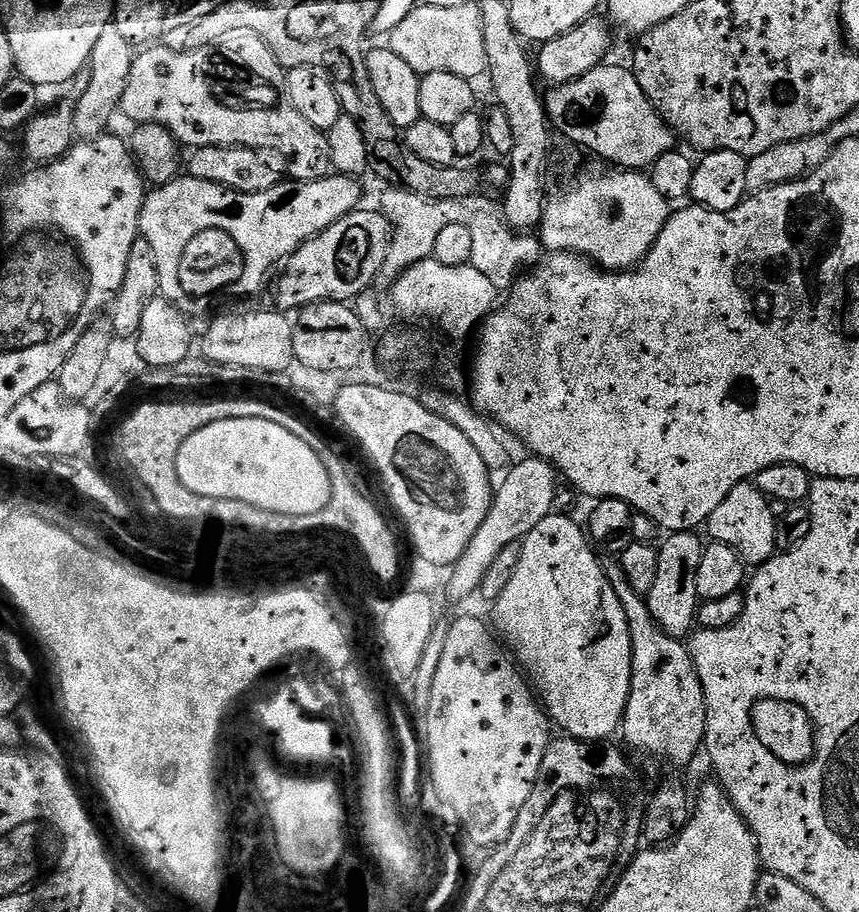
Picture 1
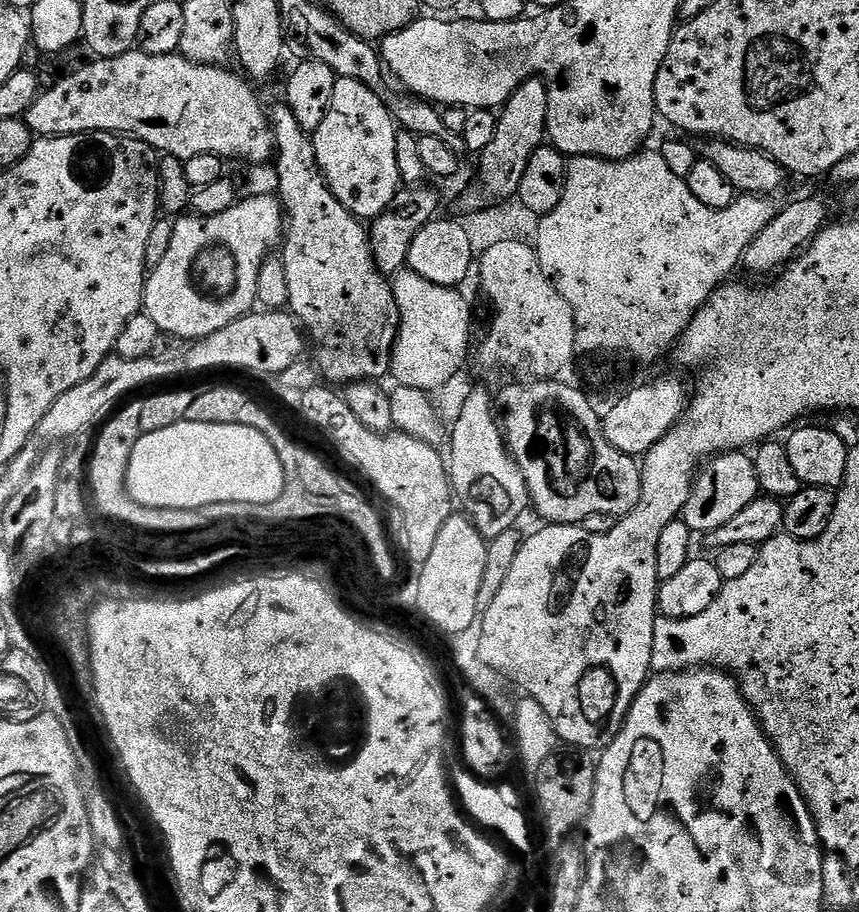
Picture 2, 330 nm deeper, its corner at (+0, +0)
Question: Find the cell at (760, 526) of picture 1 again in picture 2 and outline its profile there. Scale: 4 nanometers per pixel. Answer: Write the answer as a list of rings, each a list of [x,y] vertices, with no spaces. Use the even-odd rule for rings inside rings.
[[[743,451],[725,452],[712,457],[701,467],[696,481],[692,483],[692,493],[684,507],[682,518],[694,534],[707,534],[726,526],[730,518],[742,514],[750,502],[761,495],[758,474],[754,474],[751,455]]]

